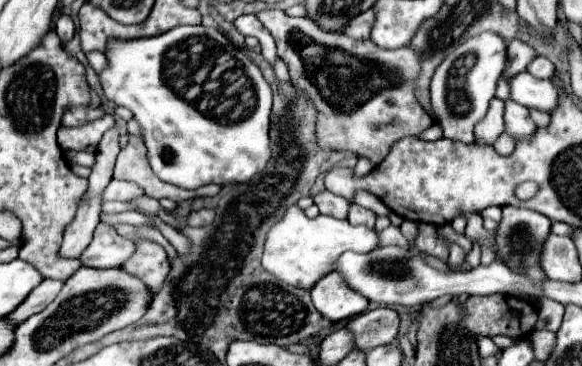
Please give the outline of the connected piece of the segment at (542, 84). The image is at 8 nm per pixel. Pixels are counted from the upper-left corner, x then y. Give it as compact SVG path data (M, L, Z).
M526 71L510 79L510 97L524 107L536 107L546 113L552 111L558 101L556 87L550 79L536 79Z

